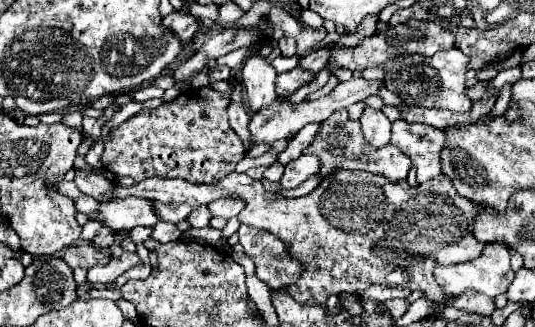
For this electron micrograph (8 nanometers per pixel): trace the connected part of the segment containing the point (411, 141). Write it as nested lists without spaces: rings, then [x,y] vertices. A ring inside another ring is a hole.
[[[403,119],[391,123],[391,143],[411,159],[419,183],[441,175],[439,151],[445,147],[443,139],[445,131],[423,123],[407,123]]]

